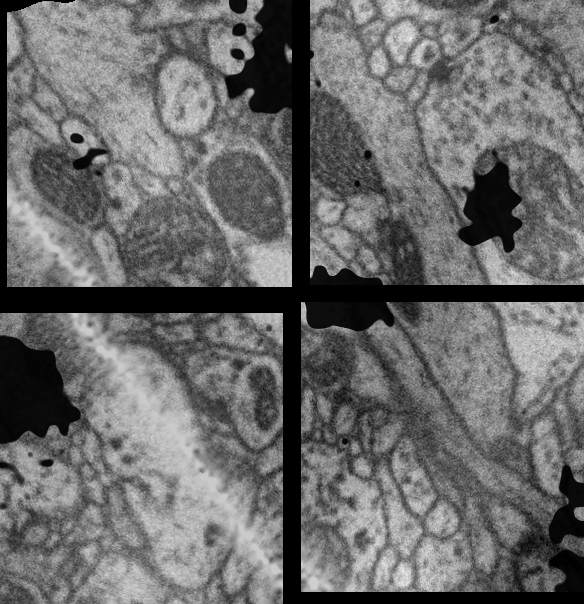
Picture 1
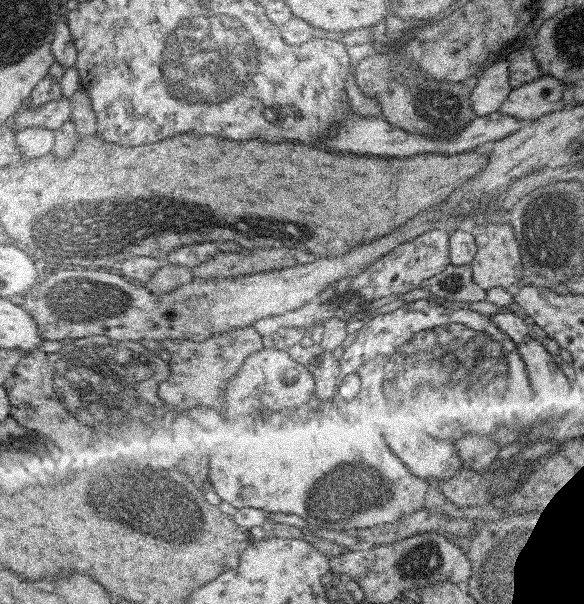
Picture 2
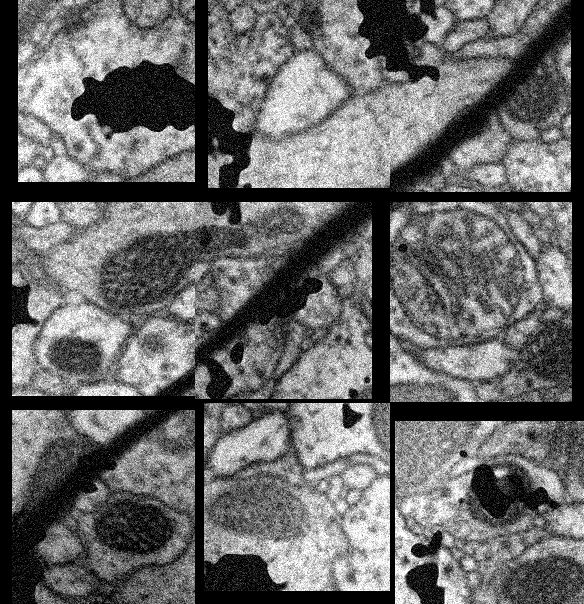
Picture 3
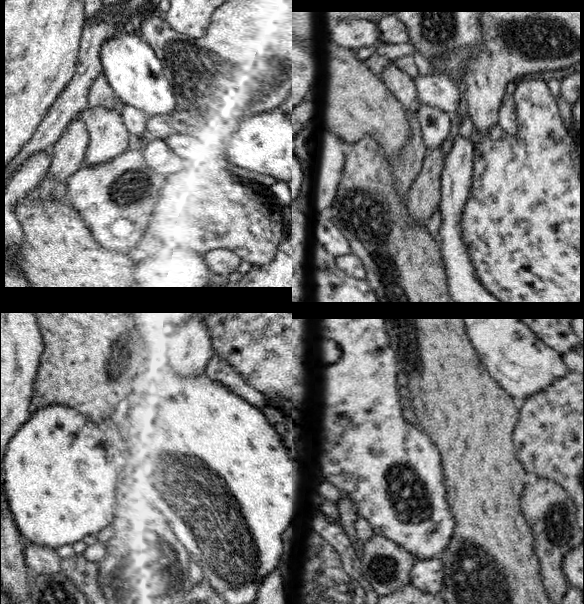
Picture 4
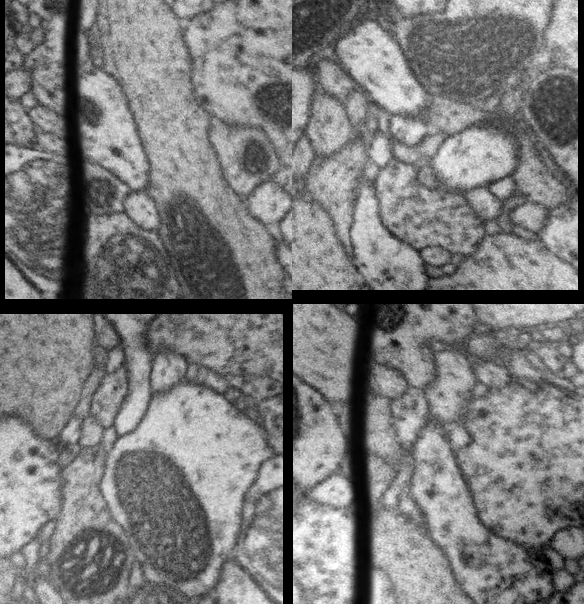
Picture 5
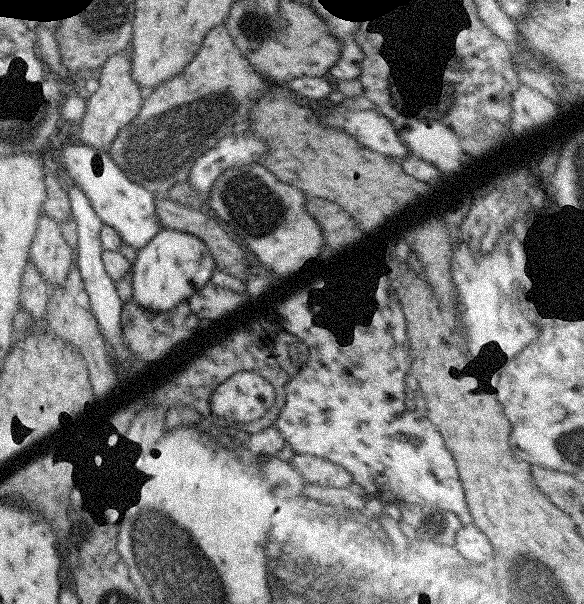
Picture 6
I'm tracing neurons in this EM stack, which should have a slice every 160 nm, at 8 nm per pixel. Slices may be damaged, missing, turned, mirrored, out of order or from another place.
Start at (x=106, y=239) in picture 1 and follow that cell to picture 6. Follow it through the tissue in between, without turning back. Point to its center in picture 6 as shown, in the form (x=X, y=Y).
(x=145, y=430)

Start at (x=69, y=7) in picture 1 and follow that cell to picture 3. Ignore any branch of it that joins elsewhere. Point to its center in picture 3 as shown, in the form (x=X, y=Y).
(x=50, y=480)

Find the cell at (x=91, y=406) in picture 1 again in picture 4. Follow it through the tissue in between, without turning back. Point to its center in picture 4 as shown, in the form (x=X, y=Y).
(x=221, y=481)

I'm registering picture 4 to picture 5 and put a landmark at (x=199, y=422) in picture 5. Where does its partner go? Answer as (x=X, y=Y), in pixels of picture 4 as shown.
(x=234, y=449)

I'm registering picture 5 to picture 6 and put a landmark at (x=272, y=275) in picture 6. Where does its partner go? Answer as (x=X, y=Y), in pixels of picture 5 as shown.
(x=553, y=196)

